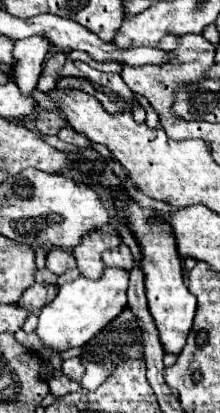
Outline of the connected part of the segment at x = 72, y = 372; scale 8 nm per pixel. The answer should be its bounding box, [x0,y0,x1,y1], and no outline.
[61,358,85,382]

